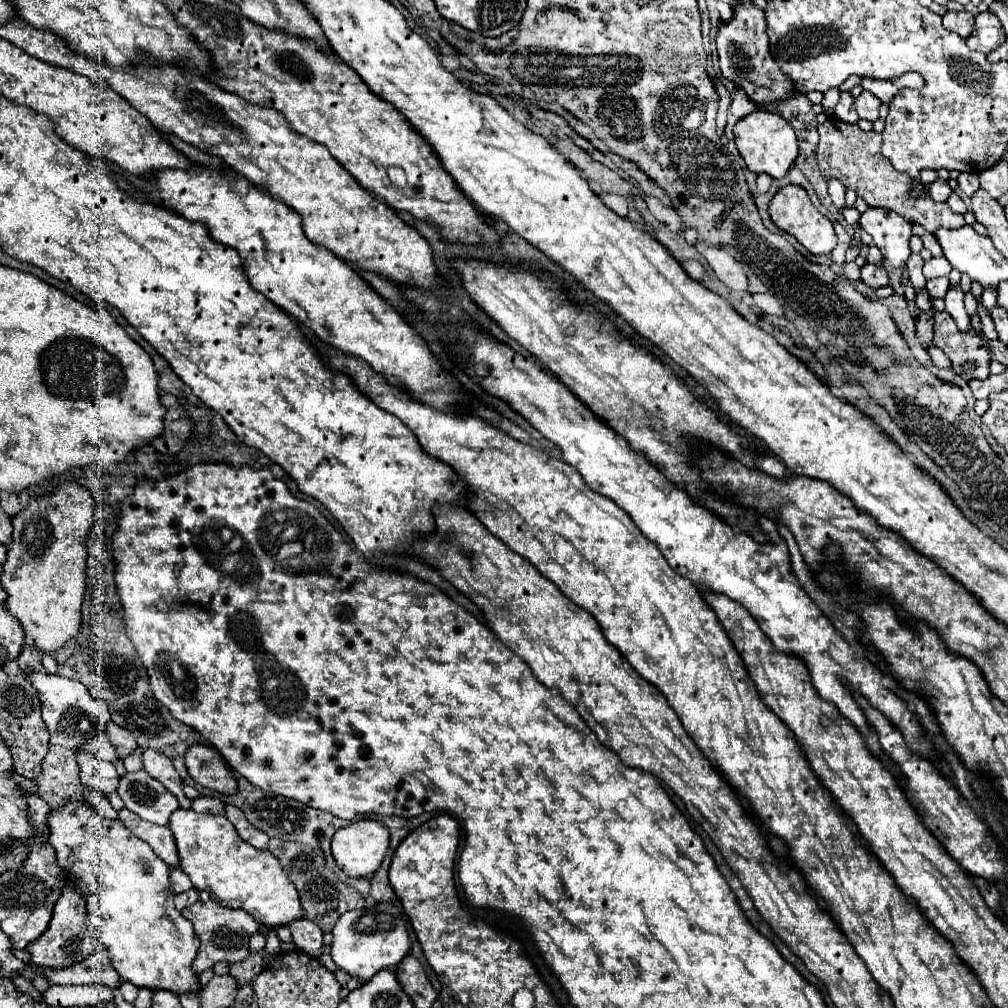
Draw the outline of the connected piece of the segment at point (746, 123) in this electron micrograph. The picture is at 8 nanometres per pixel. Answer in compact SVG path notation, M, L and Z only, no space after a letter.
M755 110L749 116L745 116L743 120L739 120L733 126L733 134L735 134L735 144L739 154L743 156L747 168L755 174L769 174L771 178L783 178L787 174L787 170L791 168L791 164L797 158L797 138L793 128L775 112L767 112L767 110Z

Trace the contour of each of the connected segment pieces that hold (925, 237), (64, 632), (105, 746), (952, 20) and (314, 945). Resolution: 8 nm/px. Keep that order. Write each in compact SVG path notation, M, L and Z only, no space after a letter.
M913 224L913 234L917 234L917 236L923 240L923 246L925 246L933 256L943 256L943 248L941 248L941 244L937 242L937 238L935 238L931 232L927 232L923 226Z
M63 482L51 496L41 496L41 498L31 498L29 506L19 512L19 516L13 518L13 542L11 542L11 548L7 552L7 562L3 566L3 574L1 574L1 586L3 590L7 592L7 610L21 622L23 626L23 632L27 636L27 640L33 642L33 646L41 652L41 654L51 654L51 652L57 652L61 650L69 640L73 640L79 630L81 630L81 604L83 604L83 596L85 596L85 590L87 590L87 536L95 524L95 500L91 496L91 492L83 486L79 486L77 482Z
M97 734L89 742L83 742L75 752L89 752L89 754L95 754L99 758L105 758L109 762L115 762L117 760L117 752L115 752L115 748L111 746L111 742L107 740L105 734Z
M961 10L961 12L947 12L943 16L943 26L951 32L957 32L961 38L967 38L973 30L973 24L975 24L975 16L967 10Z
M299 918L299 920L293 920L289 924L291 928L291 934L293 934L293 942L297 944L297 948L313 958L321 956L321 946L323 946L323 932L319 932L319 928L315 928L313 922L305 920L305 918Z

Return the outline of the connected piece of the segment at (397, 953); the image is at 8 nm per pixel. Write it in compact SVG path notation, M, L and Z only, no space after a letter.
M377 904L363 910L345 912L335 928L333 928L333 942L331 942L331 958L333 962L345 970L347 974L367 982L373 978L375 972L383 968L397 966L409 952L411 942L403 920L403 910L393 904Z

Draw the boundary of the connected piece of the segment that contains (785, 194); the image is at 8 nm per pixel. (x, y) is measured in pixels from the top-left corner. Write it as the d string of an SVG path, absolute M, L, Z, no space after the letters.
M783 186L771 200L769 204L769 214L771 220L777 228L783 232L789 232L793 238L797 238L799 244L803 244L811 254L821 256L821 254L831 254L831 250L837 244L837 236L833 230L833 224L827 216L823 216L809 200L807 192L801 186Z

